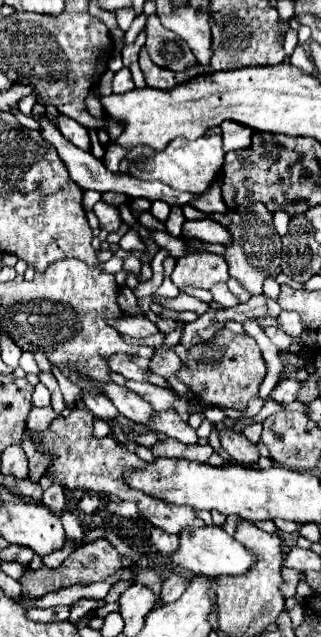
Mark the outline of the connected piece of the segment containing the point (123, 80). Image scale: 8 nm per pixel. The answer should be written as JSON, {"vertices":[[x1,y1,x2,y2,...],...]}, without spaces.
{"vertices":[[121,68,115,74,115,80,113,80,113,92,115,94,123,94,123,92,129,92,133,88,135,88,135,84,133,84,133,78,131,78,129,68]]}

